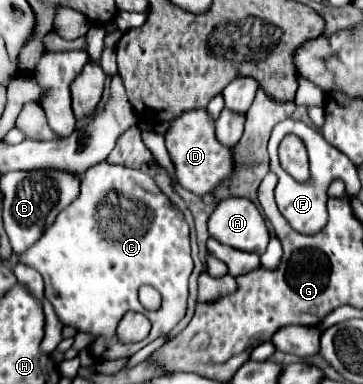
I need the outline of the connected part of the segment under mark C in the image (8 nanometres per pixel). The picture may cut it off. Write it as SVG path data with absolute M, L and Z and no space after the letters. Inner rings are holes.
M107 161L87 169L81 181L81 195L57 215L55 223L43 233L39 241L35 241L35 245L31 245L31 249L27 249L19 257L19 261L27 263L29 267L41 273L45 281L45 297L55 307L55 313L59 315L63 325L97 335L97 341L93 343L95 351L91 351L95 361L117 359L105 355L123 355L123 357L135 355L147 343L169 333L183 319L187 309L187 281L193 271L187 221L183 213L179 217L179 209L161 193L155 181L137 169L111 165ZM141 285L151 285L161 293L163 303L159 311L143 309L143 305L137 299L137 289ZM127 311L143 313L151 321L149 335L139 343L121 343L115 335L117 323Z

